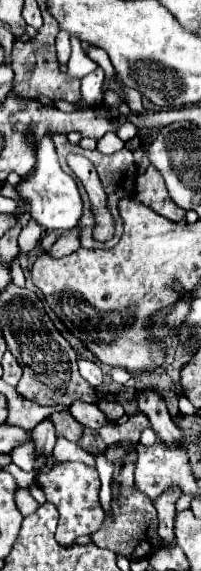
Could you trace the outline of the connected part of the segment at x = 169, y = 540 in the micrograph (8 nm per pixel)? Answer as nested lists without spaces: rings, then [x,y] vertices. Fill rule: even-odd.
[[[168,487],[154,499],[154,507],[158,511],[158,531],[164,541],[164,547],[174,545],[174,519],[176,519],[176,501],[180,499],[182,491],[178,487]]]

